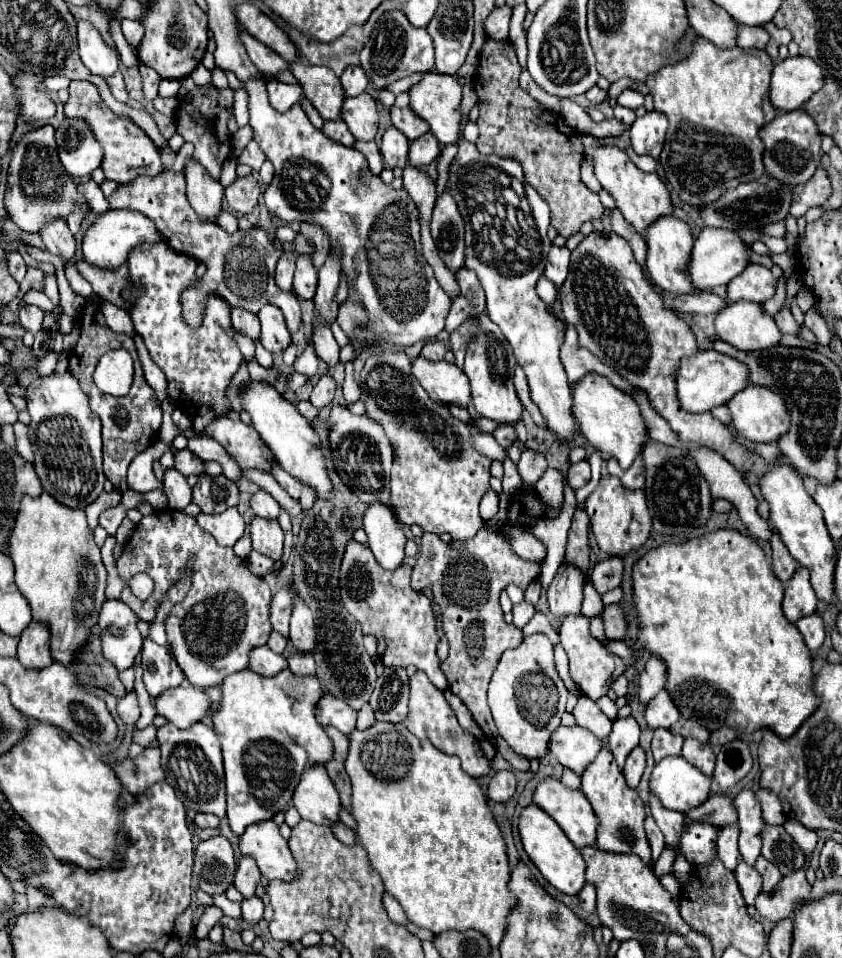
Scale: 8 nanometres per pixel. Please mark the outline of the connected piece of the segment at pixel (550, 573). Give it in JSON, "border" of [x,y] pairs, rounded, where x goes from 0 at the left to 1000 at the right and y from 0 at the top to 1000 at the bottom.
{"border":[[[673,506],[671,508],[671,525],[666,529],[666,535],[659,542],[640,542],[631,548],[631,556],[647,569],[650,579],[645,584],[640,609],[645,615],[652,615],[657,602],[662,600],[669,584],[671,584],[671,569],[673,569],[673,556],[678,548],[678,538],[683,531],[683,515]]]}

